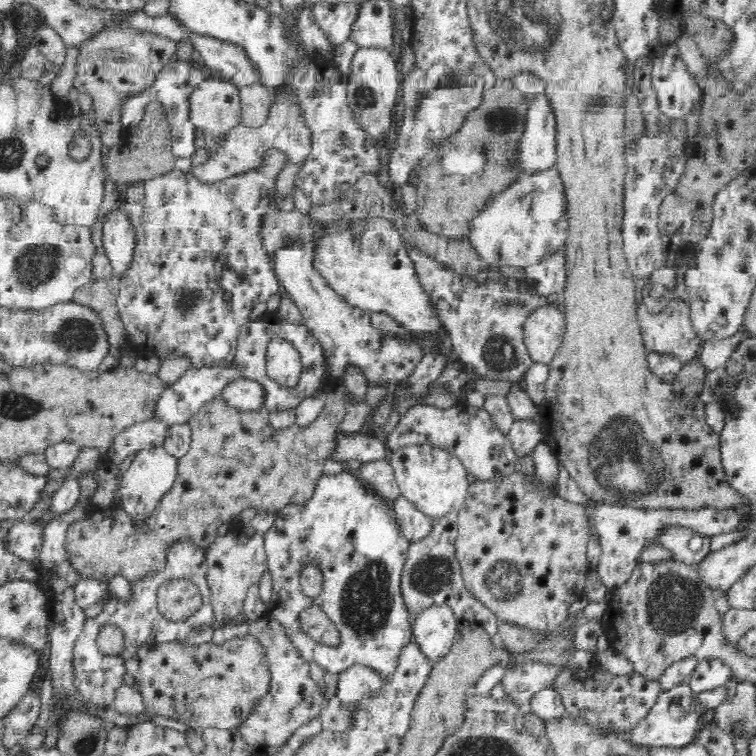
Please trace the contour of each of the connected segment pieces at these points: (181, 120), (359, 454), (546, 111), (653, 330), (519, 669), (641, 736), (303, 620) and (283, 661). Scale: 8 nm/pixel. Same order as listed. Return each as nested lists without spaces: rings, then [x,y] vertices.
[[[173,60],[170,64],[164,66],[161,73],[156,76],[153,85],[138,93],[138,98],[130,98],[130,102],[126,102],[124,106],[124,122],[122,124],[128,131],[137,129],[137,125],[142,122],[142,116],[146,116],[148,104],[156,102],[154,106],[162,108],[165,114],[165,121],[170,126],[172,138],[173,156],[177,158],[190,158],[195,152],[194,134],[196,134],[196,127],[192,124],[189,117],[190,95],[194,89],[207,78],[206,73],[202,72],[198,66],[192,66],[191,61]]]
[[[338,431],[337,433],[337,453],[330,460],[344,463],[348,460],[359,460],[362,463],[369,463],[388,459],[386,441],[374,436],[373,433],[366,431],[350,435]]]
[[[544,92],[528,103],[526,128],[517,158],[524,172],[531,174],[552,168],[557,162],[557,115]]]
[[[672,298],[660,313],[650,313],[644,305],[637,305],[637,321],[641,326],[641,333],[647,351],[667,353],[678,358],[681,363],[692,362],[699,356],[702,341],[694,332],[690,322],[690,307],[681,299]]]
[[[540,661],[522,662],[507,669],[503,683],[506,694],[517,705],[530,702],[539,690],[552,689],[553,682],[562,674],[564,667],[542,663]]]
[[[688,681],[680,683],[668,692],[661,692],[652,705],[650,712],[625,736],[633,744],[644,745],[649,748],[655,746],[670,746],[670,748],[684,748],[690,742],[697,740],[702,724],[698,714],[698,700]]]
[[[318,605],[302,610],[298,620],[302,638],[330,646],[338,644],[339,631]]]
[[[266,610],[261,611],[260,616],[261,620],[252,627],[251,632],[265,646],[269,660],[270,688],[238,729],[249,745],[284,746],[294,730],[321,713],[322,687],[311,677],[309,663],[299,653],[301,645],[298,639],[290,637],[289,628],[277,624]]]

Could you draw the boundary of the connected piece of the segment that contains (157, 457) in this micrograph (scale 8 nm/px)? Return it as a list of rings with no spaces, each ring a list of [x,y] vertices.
[[[163,447],[144,449],[137,453],[133,463],[122,475],[119,482],[118,500],[120,508],[130,517],[137,534],[147,534],[149,520],[156,513],[162,497],[172,490],[178,480],[177,464],[179,459],[168,453]]]

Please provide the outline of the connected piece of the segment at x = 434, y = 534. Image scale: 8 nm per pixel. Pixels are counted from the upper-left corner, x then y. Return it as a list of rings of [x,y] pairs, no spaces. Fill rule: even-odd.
[[[450,513],[434,521],[433,529],[428,536],[425,536],[421,541],[409,543],[406,562],[401,576],[401,591],[407,609],[412,614],[420,614],[428,606],[446,605],[452,608],[455,614],[456,621],[459,624],[458,633],[462,632],[466,626],[484,626],[484,629],[489,632],[490,636],[496,637],[500,619],[481,599],[477,599],[474,594],[470,594],[463,581],[461,566],[455,555],[454,546],[459,529],[457,525],[457,514]]]

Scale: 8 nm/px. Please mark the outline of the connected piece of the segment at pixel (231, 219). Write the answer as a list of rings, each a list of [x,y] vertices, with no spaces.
[[[272,148],[262,154],[262,160],[254,170],[246,170],[246,172],[224,178],[224,180],[218,180],[218,182],[202,182],[193,175],[191,170],[183,172],[174,168],[165,175],[158,175],[152,179],[137,181],[128,185],[123,200],[120,200],[119,207],[123,208],[130,217],[132,226],[136,231],[136,246],[130,268],[120,278],[117,307],[128,336],[127,343],[137,357],[155,355],[158,358],[176,350],[176,353],[182,353],[182,355],[190,357],[190,361],[192,361],[195,368],[214,367],[220,362],[228,364],[228,362],[235,359],[241,328],[248,322],[248,318],[256,304],[268,302],[274,295],[279,294],[280,281],[274,272],[271,254],[263,246],[261,228],[263,227],[265,214],[275,209],[274,202],[278,199],[276,196],[276,176],[280,174],[280,170],[286,164],[290,164],[288,155],[283,151]]]

